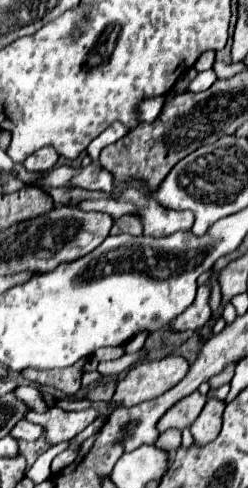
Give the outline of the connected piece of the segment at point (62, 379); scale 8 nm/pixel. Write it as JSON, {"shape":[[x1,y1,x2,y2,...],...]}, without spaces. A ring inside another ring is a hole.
{"shape":[[82,360,82,362,78,362,78,366,70,366,66,370,34,370,34,368,28,368,22,372,22,376,34,384,40,384,40,386,50,384,50,386,62,390,66,396,72,396,82,386,80,380,82,380,84,362,86,360]]}

